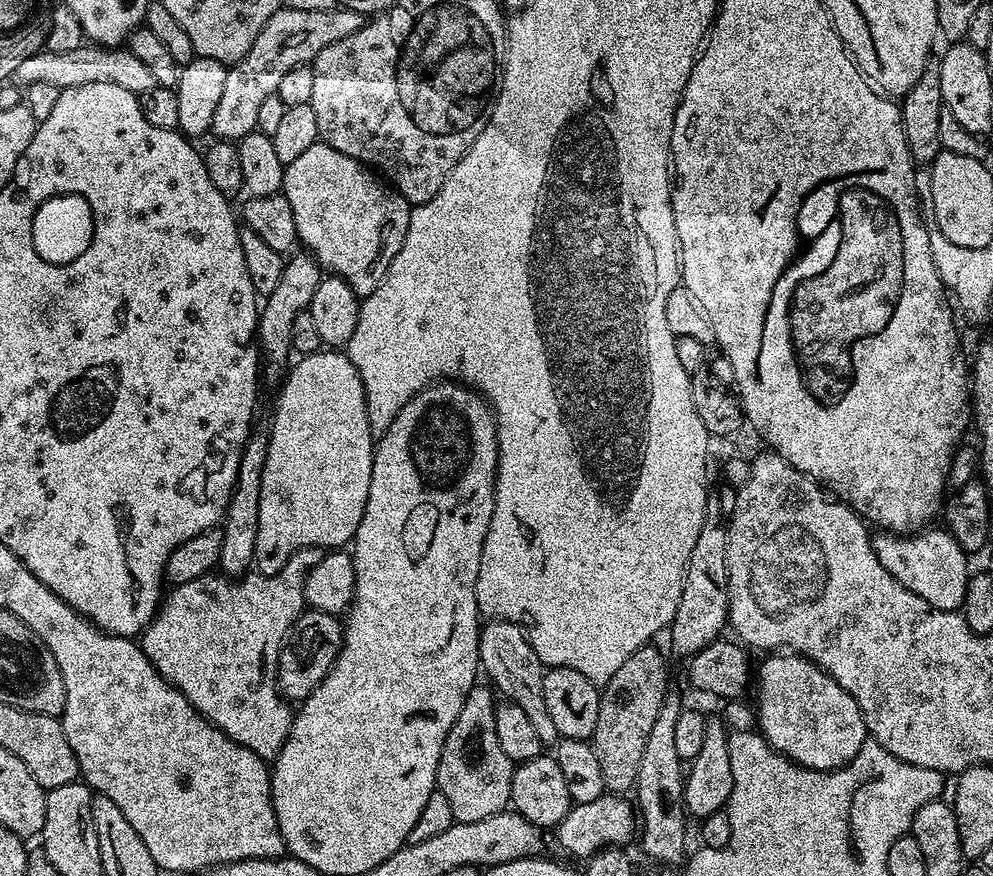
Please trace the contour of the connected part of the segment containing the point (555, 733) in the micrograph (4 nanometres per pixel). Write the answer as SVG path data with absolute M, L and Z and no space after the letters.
M489 619L480 630L480 666L483 675L486 674L492 679L491 687L507 703L517 704L524 711L526 719L538 733L541 745L552 746L561 739L559 730L550 718L550 710L546 710L546 698L542 698L542 682L546 668L532 648L532 643L528 641L525 629L518 624L511 624L509 620Z

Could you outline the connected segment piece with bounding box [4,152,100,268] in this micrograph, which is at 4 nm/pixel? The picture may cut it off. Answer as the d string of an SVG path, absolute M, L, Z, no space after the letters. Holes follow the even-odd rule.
M25 152L4 189L12 200L28 204L28 244L32 244L32 256L36 256L40 264L48 262L48 268L72 268L76 260L84 260L84 256L92 252L96 228L100 228L92 196L84 196L84 192L76 192L76 188L60 188L60 192L44 192L44 196L28 200L28 155ZM56 232L60 232L60 236L56 236Z

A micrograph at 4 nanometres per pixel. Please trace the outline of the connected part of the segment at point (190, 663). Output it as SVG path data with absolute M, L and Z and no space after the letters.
M301 548L300 551L296 552L287 560L286 566L273 574L273 576L245 574L231 580L223 574L209 574L194 578L185 584L175 585L175 587L171 589L172 593L170 593L171 591L167 593L166 599L161 603L160 610L156 613L151 624L149 624L142 633L142 647L144 652L150 658L153 666L160 672L160 675L163 676L164 679L169 680L219 732L223 732L225 736L229 736L234 743L246 746L266 762L275 761L277 754L280 752L280 748L284 744L284 739L288 737L288 732L292 729L294 712L293 709L288 709L291 708L289 701L281 696L280 689L276 686L276 665L296 621L300 619L306 608L304 602L304 579L306 578L306 574L312 569L313 564L319 562L321 555L322 552L319 548Z

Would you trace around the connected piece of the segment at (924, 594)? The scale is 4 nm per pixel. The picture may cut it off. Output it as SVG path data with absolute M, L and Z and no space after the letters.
M931 528L915 534L881 531L871 537L872 549L878 554L878 562L882 562L882 566L886 566L886 570L890 570L890 574L894 574L894 578L906 586L906 590L918 594L918 598L925 600L932 608L954 612L963 609L964 599L969 599L970 596L970 556L951 532L939 532L938 529Z

